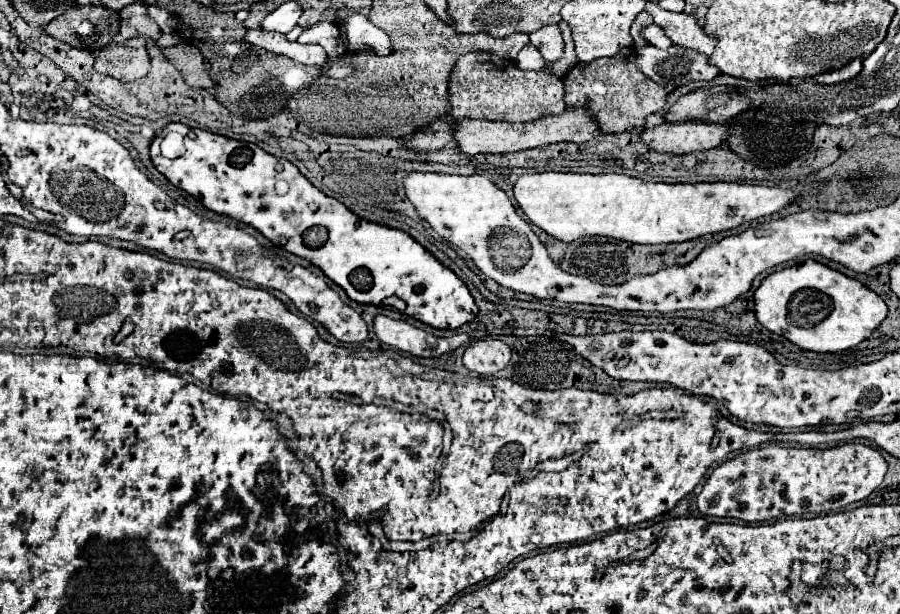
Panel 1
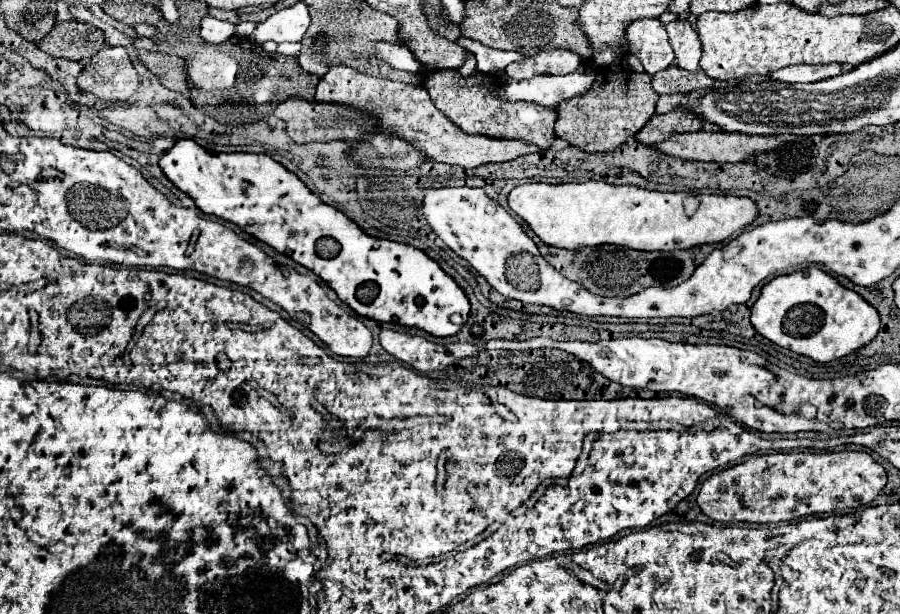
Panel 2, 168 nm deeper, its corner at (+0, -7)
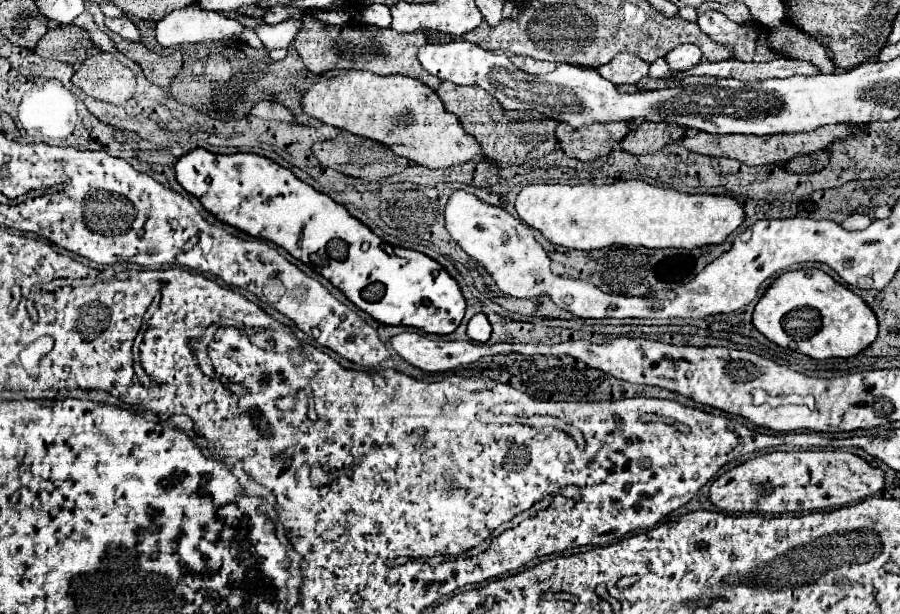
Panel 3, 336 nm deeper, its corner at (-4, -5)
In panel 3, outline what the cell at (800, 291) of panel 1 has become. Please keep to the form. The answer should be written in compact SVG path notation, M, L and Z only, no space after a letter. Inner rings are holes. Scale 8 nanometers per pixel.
M819 268L781 274L759 298L753 324L777 346L797 350L817 360L855 356L877 338L877 318L873 310L857 294Z

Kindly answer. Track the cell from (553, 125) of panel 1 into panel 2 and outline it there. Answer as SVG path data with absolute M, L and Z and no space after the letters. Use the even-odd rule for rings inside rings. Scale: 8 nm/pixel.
M333 66L325 76L321 76L321 80L317 84L315 100L341 102L341 104L351 104L351 106L375 112L375 116L379 118L379 124L383 128L409 140L423 154L427 154L427 158L431 158L435 162L457 164L463 168L477 168L487 162L507 162L507 160L515 160L525 154L543 152L535 144L527 144L523 140L491 138L491 136L479 136L479 134L471 136L471 134L463 132L459 126L455 126L451 120L447 120L435 108L435 104L431 102L431 98L423 86L373 78L351 66Z

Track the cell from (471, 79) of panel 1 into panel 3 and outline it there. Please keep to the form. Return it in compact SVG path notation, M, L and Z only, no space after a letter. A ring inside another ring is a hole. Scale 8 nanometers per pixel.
M441 82L441 88L437 90L437 94L445 104L445 108L459 118L463 130L479 142L483 156L497 168L525 164L527 160L547 156L557 148L555 130L558 123L551 118L545 118L537 111L507 111L489 92L485 92L479 86L457 86L453 82ZM544 118L545 120L531 120Z

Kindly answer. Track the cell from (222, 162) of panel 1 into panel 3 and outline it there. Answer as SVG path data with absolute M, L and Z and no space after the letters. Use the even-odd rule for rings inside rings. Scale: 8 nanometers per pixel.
M195 148L189 154L181 156L175 164L177 182L193 194L203 208L213 214L219 222L225 222L245 234L251 234L255 238L271 240L277 246L285 248L291 256L301 260L303 264L311 266L317 274L325 276L335 288L339 288L357 308L373 316L377 322L389 324L389 326L413 326L421 328L429 334L451 334L463 320L465 314L465 298L457 286L457 282L445 272L445 268L431 260L429 256L405 250L399 246L391 246L383 242L375 232L371 232L363 222L353 218L345 206L331 200L327 194L317 192L309 184L301 182L291 170L279 166L277 162L271 162L269 158L257 156L257 154L211 154L203 148ZM339 238L349 244L347 260L333 260L325 252L325 246L329 240Z

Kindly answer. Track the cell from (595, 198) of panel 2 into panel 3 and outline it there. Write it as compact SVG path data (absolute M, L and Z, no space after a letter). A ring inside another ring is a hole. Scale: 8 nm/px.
M619 180L601 186L531 184L519 192L515 210L525 224L539 230L547 240L575 250L599 250L615 244L693 250L723 244L745 218L743 208L731 196L681 194L641 180Z

